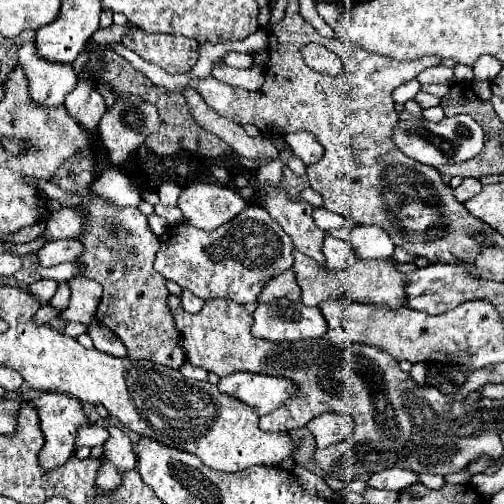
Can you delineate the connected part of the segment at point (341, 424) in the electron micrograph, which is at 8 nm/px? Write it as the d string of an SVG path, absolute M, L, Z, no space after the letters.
M322 414L312 418L306 428L314 434L318 448L326 448L348 438L354 432L354 422L344 414Z

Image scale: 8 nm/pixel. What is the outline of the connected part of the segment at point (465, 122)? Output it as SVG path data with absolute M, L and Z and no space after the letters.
M458 114L452 118L444 118L438 124L428 122L424 118L402 118L394 130L394 142L396 146L410 156L416 162L428 164L428 166L444 166L444 164L458 164L466 162L480 154L484 146L484 132L480 124L466 114Z

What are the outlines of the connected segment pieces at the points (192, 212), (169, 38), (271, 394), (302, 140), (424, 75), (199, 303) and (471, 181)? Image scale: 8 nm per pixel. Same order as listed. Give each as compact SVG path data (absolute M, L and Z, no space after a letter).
M190 184L178 202L186 222L202 230L214 230L232 220L246 202L240 194L218 184Z
M140 28L124 36L122 44L140 58L158 64L168 74L188 72L198 60L198 42L186 36L148 34Z
M232 372L226 378L220 378L218 388L248 406L254 406L258 414L270 414L298 394L296 382L256 372Z
M292 132L292 134L284 136L284 140L290 144L292 152L294 152L306 166L318 162L318 160L322 158L322 154L324 154L324 148L322 148L320 142L316 140L316 136L310 134L310 132Z
M434 66L434 68L426 68L424 72L420 72L416 80L420 84L452 84L454 72L452 68L446 68L446 66Z
M182 290L182 306L186 312L194 314L194 312L200 312L202 306L204 306L204 300L194 296L190 290Z
M464 178L462 184L454 190L454 196L456 196L460 202L466 202L468 198L480 194L482 188L484 188L484 186L482 186L480 180L476 180L476 178Z

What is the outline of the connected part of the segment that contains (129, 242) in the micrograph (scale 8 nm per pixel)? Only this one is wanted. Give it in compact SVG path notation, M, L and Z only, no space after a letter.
M88 196L84 198L82 208L90 212L90 218L88 232L78 238L84 244L84 254L78 262L86 264L84 276L100 282L104 288L96 318L124 342L128 358L180 368L186 362L186 356L178 344L178 332L166 306L166 280L152 266L158 238L150 232L146 216L138 208L116 210L106 202Z

